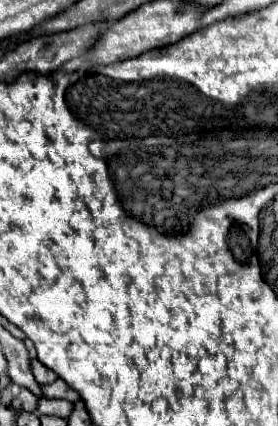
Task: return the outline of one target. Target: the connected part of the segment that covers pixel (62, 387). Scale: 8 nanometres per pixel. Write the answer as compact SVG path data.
M57 379L55 383L47 385L47 387L41 387L43 389L43 395L49 397L49 399L67 399L71 403L77 403L81 397L77 391L73 391L63 379Z

